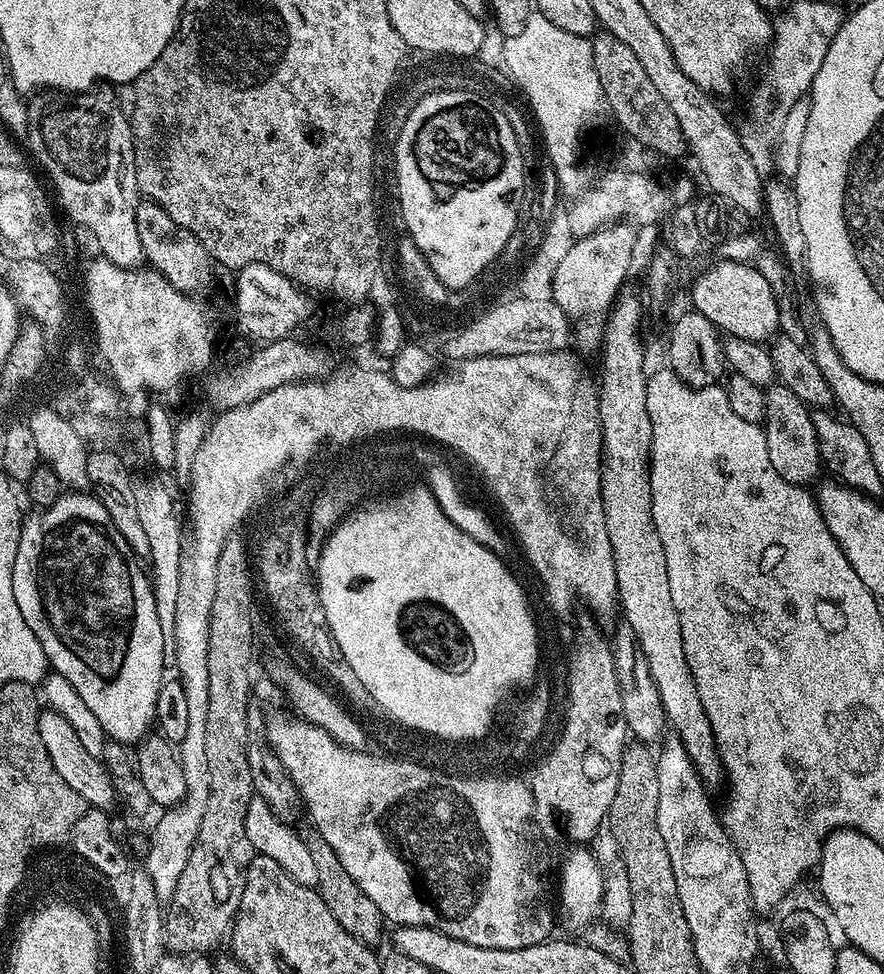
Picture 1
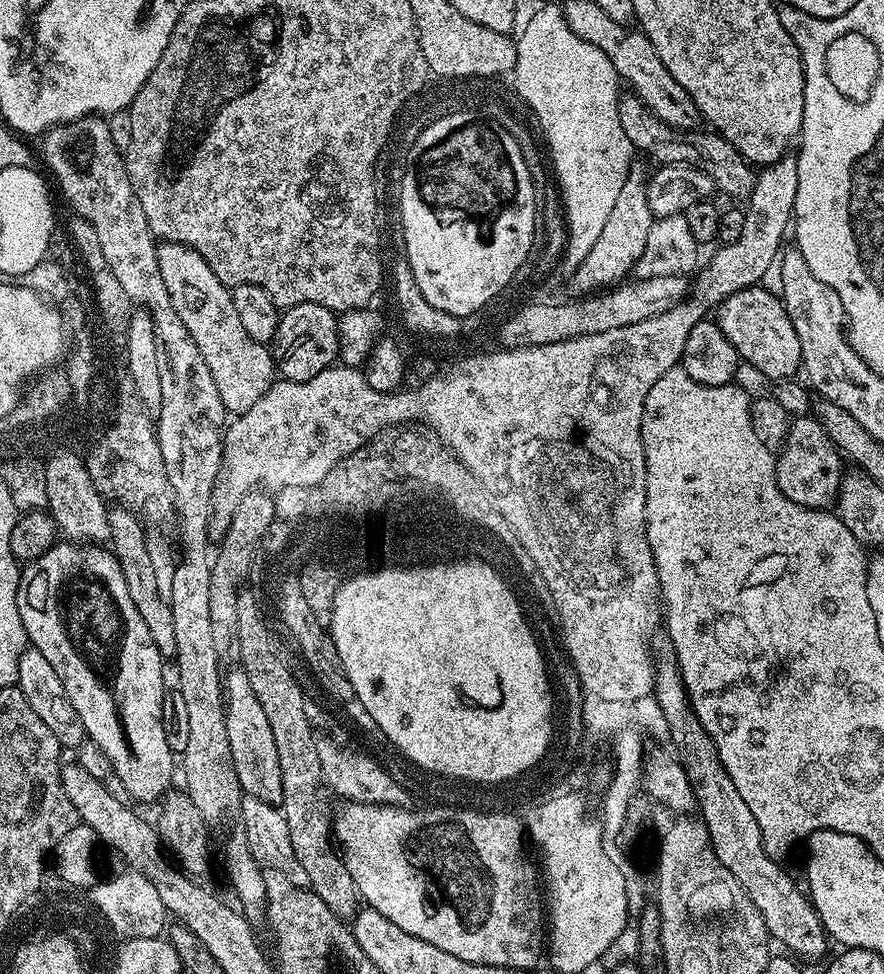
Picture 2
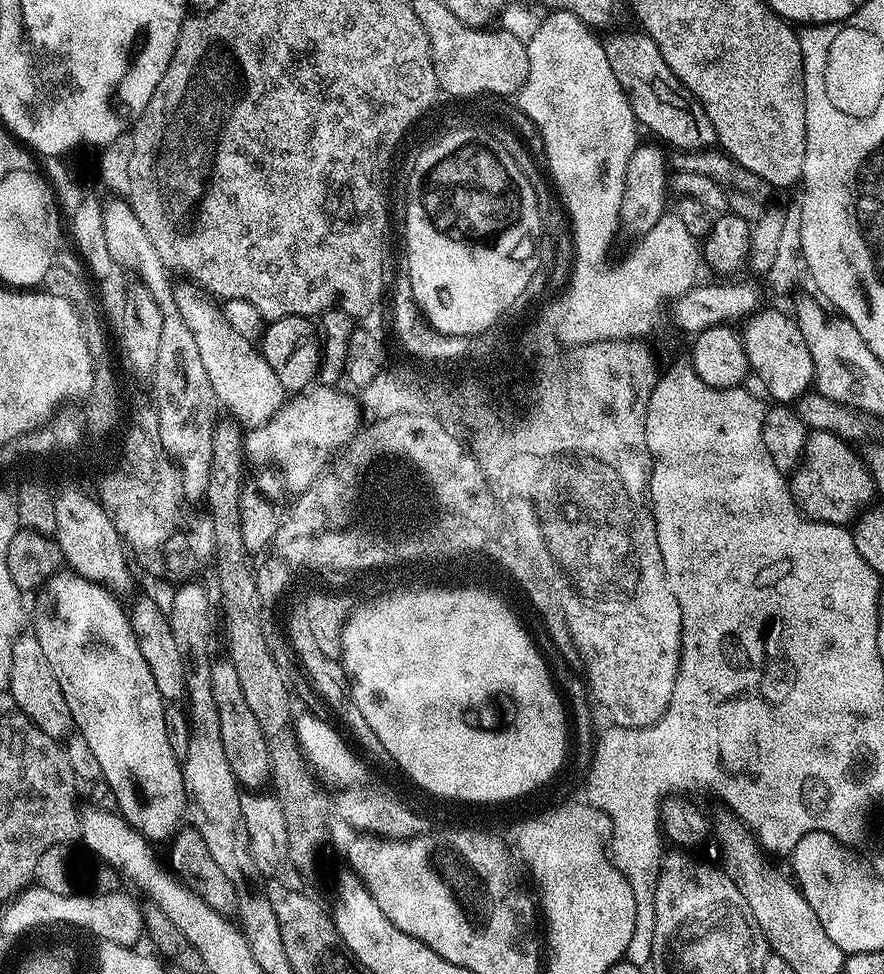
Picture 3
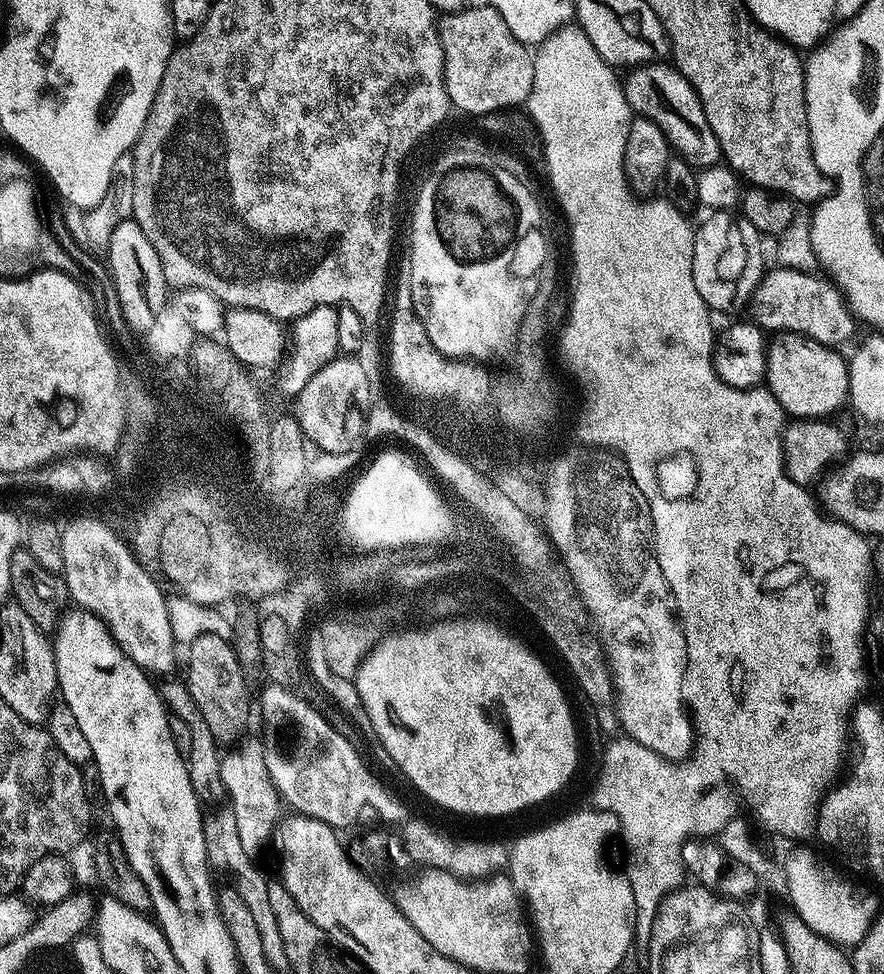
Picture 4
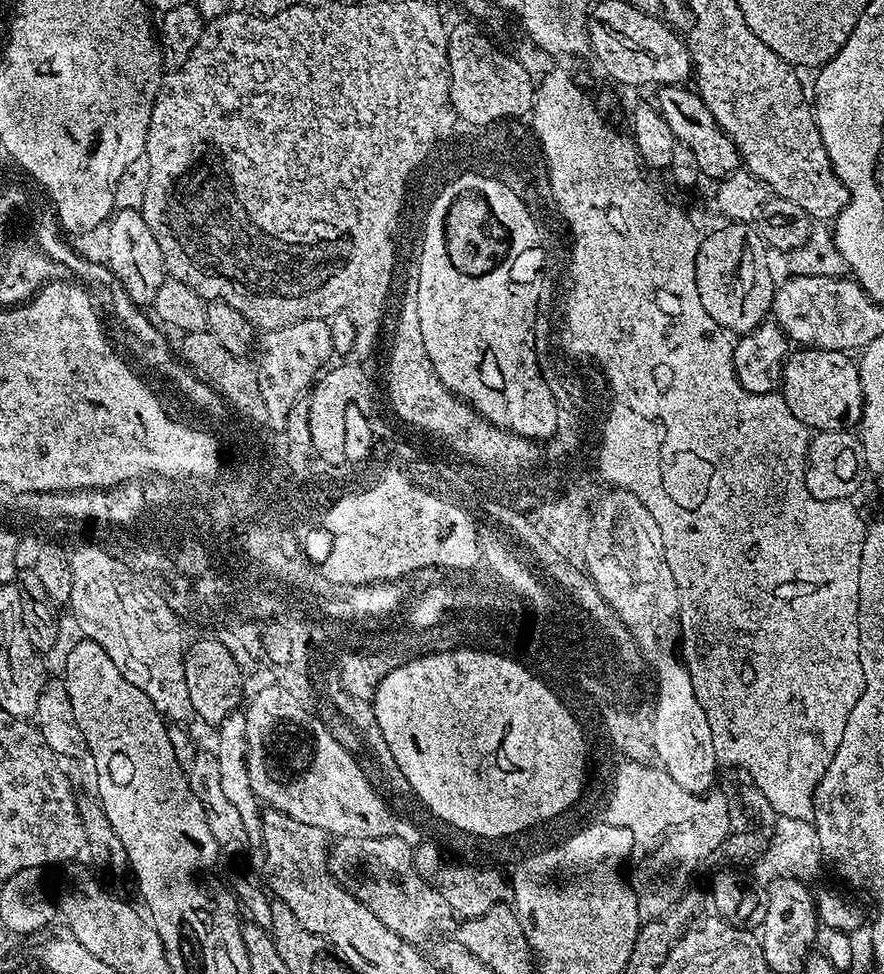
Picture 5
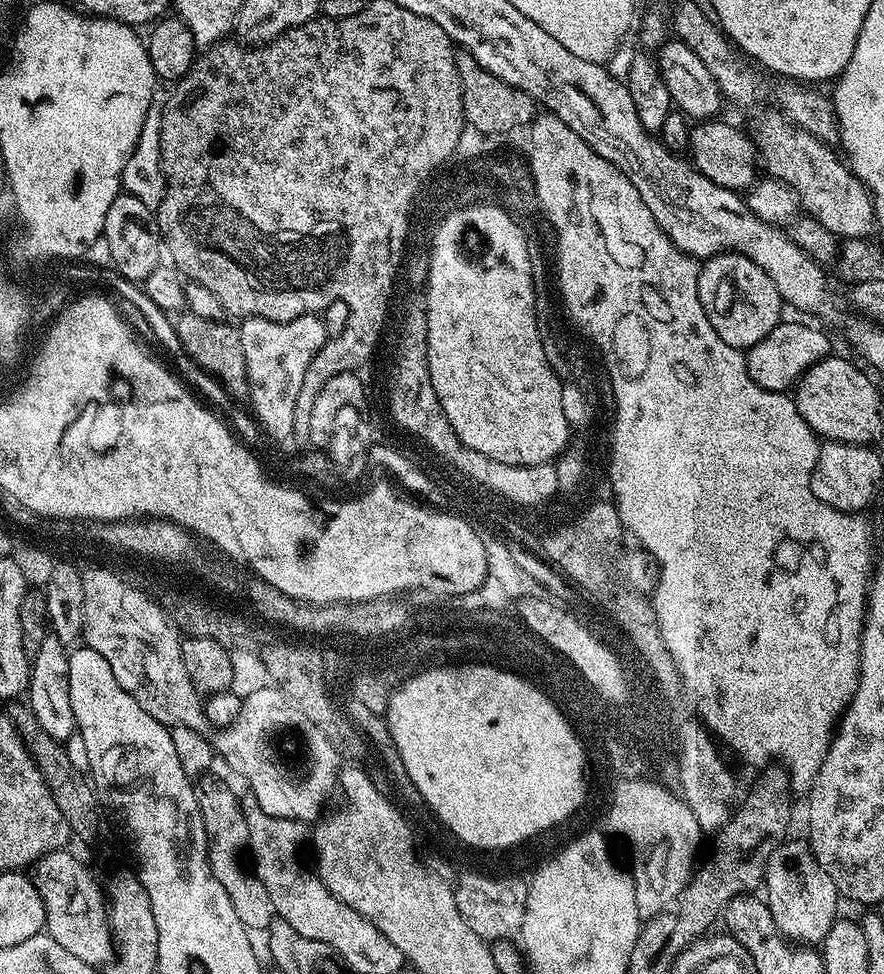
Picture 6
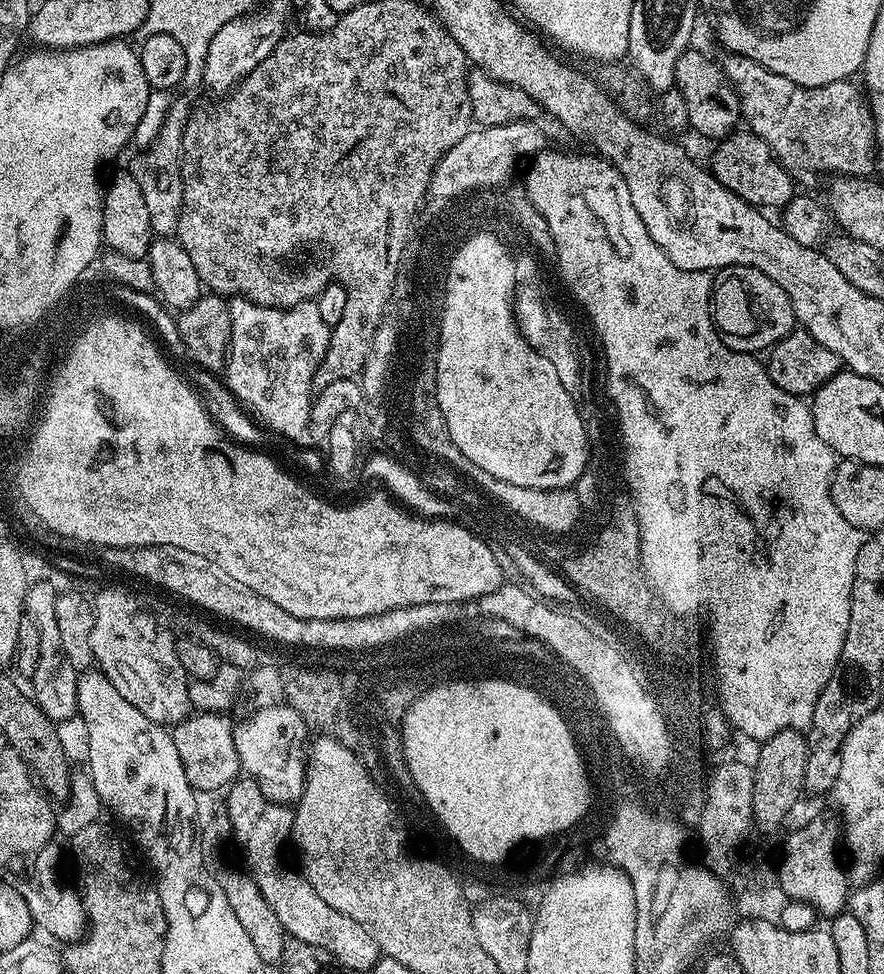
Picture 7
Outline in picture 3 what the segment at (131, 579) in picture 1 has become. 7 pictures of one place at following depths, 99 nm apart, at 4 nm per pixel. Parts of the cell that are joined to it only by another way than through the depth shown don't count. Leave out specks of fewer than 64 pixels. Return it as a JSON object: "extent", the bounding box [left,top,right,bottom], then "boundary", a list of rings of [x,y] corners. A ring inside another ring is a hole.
{"extent":[36,570,186,842],"boundary":[[[61,570],[45,581],[36,597],[36,641],[46,654],[46,662],[50,662],[50,670],[54,670],[54,678],[58,678],[58,686],[62,686],[62,694],[66,694],[75,731],[84,735],[94,758],[98,758],[100,775],[109,784],[119,815],[149,842],[171,841],[181,827],[180,819],[186,816],[184,769],[174,750],[170,750],[164,717],[166,702],[154,686],[154,674],[150,674],[142,650],[138,650],[129,613],[124,612],[112,592],[71,570]]]}

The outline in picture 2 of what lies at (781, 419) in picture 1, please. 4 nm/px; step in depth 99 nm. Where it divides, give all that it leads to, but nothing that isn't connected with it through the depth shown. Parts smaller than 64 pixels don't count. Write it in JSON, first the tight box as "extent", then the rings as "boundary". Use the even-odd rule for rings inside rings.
{"extent":[776,414,846,510],"boundary":[[[811,414],[797,416],[789,423],[788,436],[776,456],[776,485],[790,502],[809,510],[828,510],[840,494],[846,464],[836,443]]]}

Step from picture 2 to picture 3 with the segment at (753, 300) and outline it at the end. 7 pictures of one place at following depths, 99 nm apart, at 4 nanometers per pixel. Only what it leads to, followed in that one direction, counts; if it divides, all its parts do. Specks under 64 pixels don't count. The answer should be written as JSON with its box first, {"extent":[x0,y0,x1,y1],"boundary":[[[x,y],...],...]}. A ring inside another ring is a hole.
{"extent":[742,306,816,406],"boundary":[[[768,306],[749,316],[744,326],[742,335],[751,375],[760,379],[761,386],[776,399],[773,401],[788,406],[799,400],[813,387],[816,370],[806,338],[802,338],[802,330],[795,319],[789,313],[787,316]]]}

